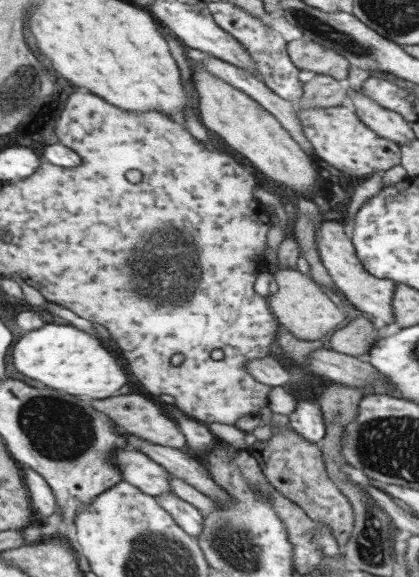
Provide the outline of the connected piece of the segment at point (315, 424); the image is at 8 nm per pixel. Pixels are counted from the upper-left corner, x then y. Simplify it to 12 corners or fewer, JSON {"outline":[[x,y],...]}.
{"outline":[[316,395],[296,400],[289,427],[308,443],[324,436]]}

